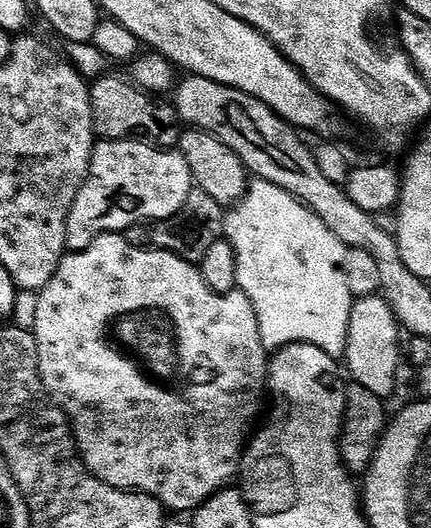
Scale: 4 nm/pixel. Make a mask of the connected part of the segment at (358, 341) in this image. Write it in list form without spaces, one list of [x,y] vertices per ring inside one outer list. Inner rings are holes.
[[[382,295],[360,297],[352,303],[343,362],[345,368],[347,364],[350,379],[354,383],[365,386],[370,393],[377,394],[382,400],[388,399],[387,396],[392,394],[401,362],[403,363],[403,342],[400,342],[399,336],[401,337],[399,321]]]

